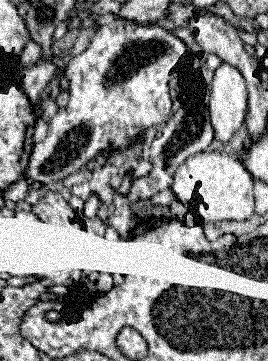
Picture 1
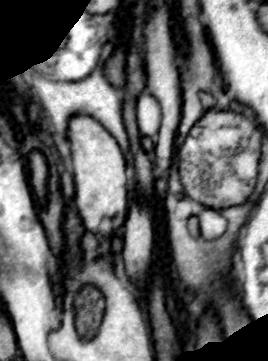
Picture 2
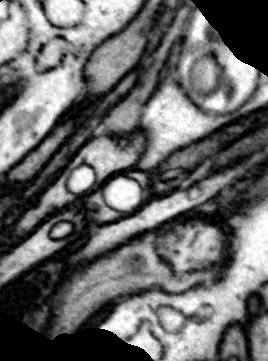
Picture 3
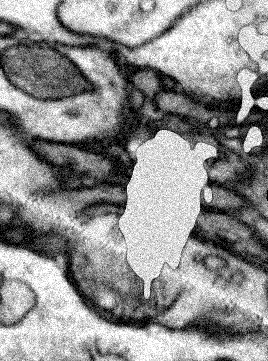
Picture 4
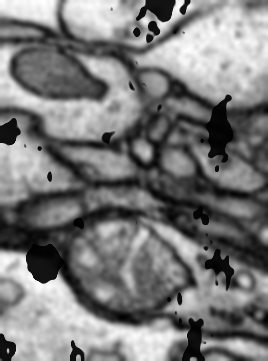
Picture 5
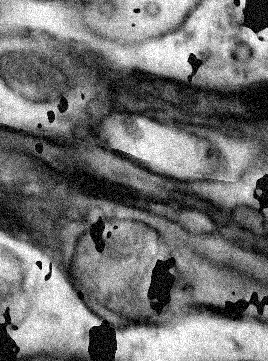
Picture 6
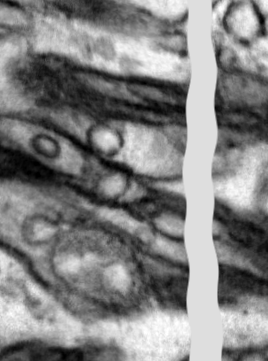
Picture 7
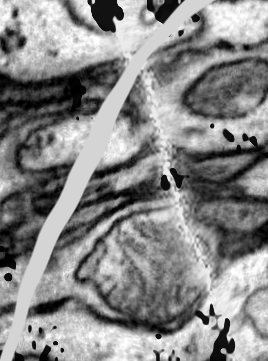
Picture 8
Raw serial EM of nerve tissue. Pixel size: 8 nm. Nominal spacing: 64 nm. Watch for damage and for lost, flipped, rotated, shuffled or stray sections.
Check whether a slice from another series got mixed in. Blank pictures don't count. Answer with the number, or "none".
1

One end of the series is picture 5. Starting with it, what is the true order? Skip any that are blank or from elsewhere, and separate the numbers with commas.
5, 4, 8, 6, 2, 7, 3

